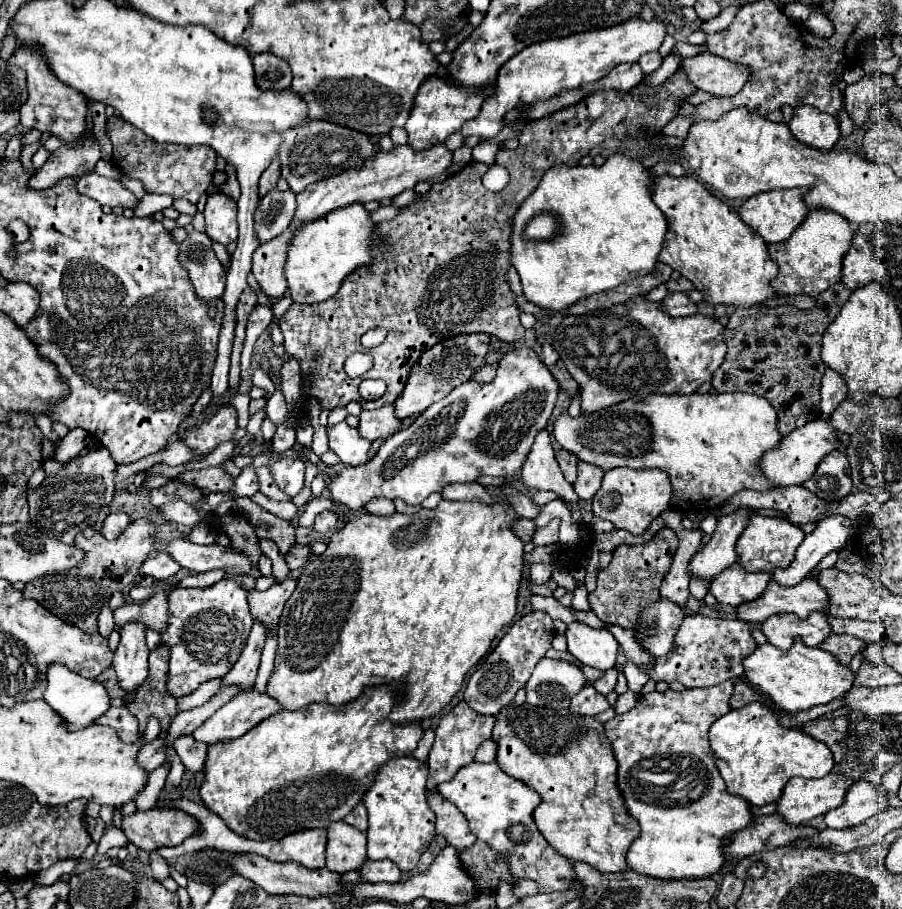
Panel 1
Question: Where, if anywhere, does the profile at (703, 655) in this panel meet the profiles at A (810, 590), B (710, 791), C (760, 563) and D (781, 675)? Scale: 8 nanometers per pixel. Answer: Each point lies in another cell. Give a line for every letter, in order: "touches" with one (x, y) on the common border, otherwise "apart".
A: touches (742, 620)
B: touches (710, 685)
C: apart
D: touches (746, 657)

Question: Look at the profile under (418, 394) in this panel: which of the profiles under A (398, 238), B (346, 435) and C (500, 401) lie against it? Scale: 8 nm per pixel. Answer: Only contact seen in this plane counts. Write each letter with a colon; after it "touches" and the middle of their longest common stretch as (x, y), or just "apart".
A: touches (430, 347)
B: apart
C: touches (443, 397)

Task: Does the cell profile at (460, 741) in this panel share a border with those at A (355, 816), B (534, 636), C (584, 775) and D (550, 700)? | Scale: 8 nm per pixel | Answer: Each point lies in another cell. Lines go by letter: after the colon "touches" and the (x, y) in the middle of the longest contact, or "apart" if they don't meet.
A: apart
B: touches (476, 711)
C: touches (493, 727)
D: apart

